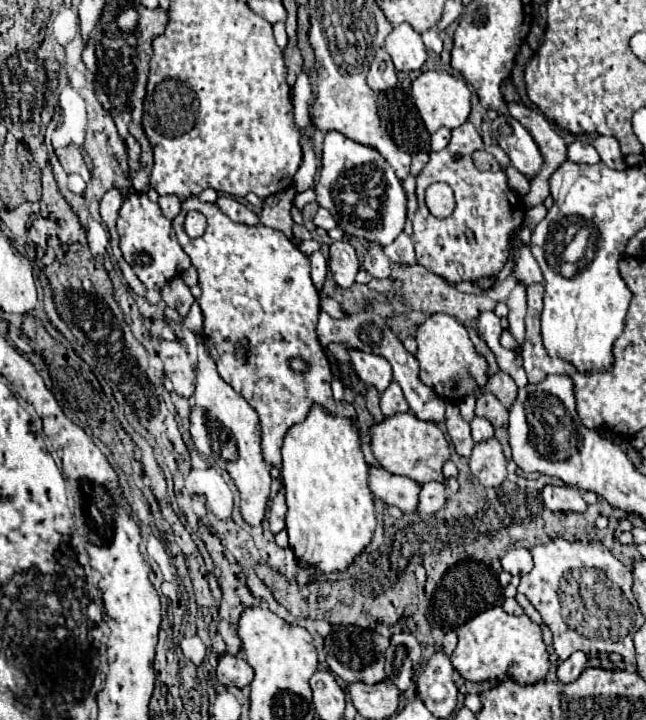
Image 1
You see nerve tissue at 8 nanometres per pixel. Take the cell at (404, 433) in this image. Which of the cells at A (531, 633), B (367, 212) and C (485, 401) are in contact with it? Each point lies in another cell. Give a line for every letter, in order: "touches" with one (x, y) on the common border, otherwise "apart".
A: apart
B: apart
C: apart

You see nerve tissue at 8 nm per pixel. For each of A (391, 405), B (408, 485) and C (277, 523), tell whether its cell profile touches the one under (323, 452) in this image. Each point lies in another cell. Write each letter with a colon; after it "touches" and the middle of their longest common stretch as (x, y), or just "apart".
A: apart
B: touches (368, 485)
C: touches (286, 506)

